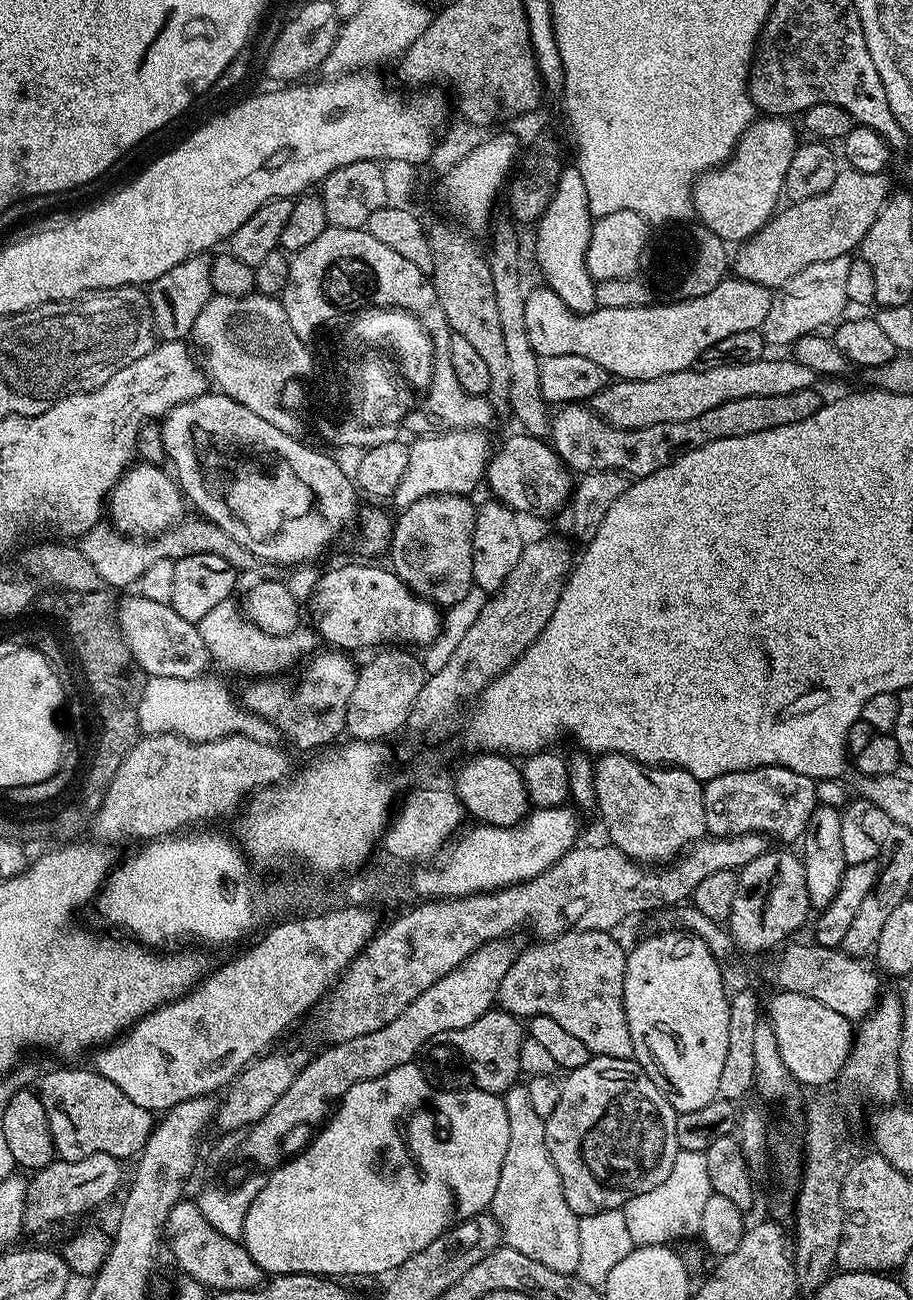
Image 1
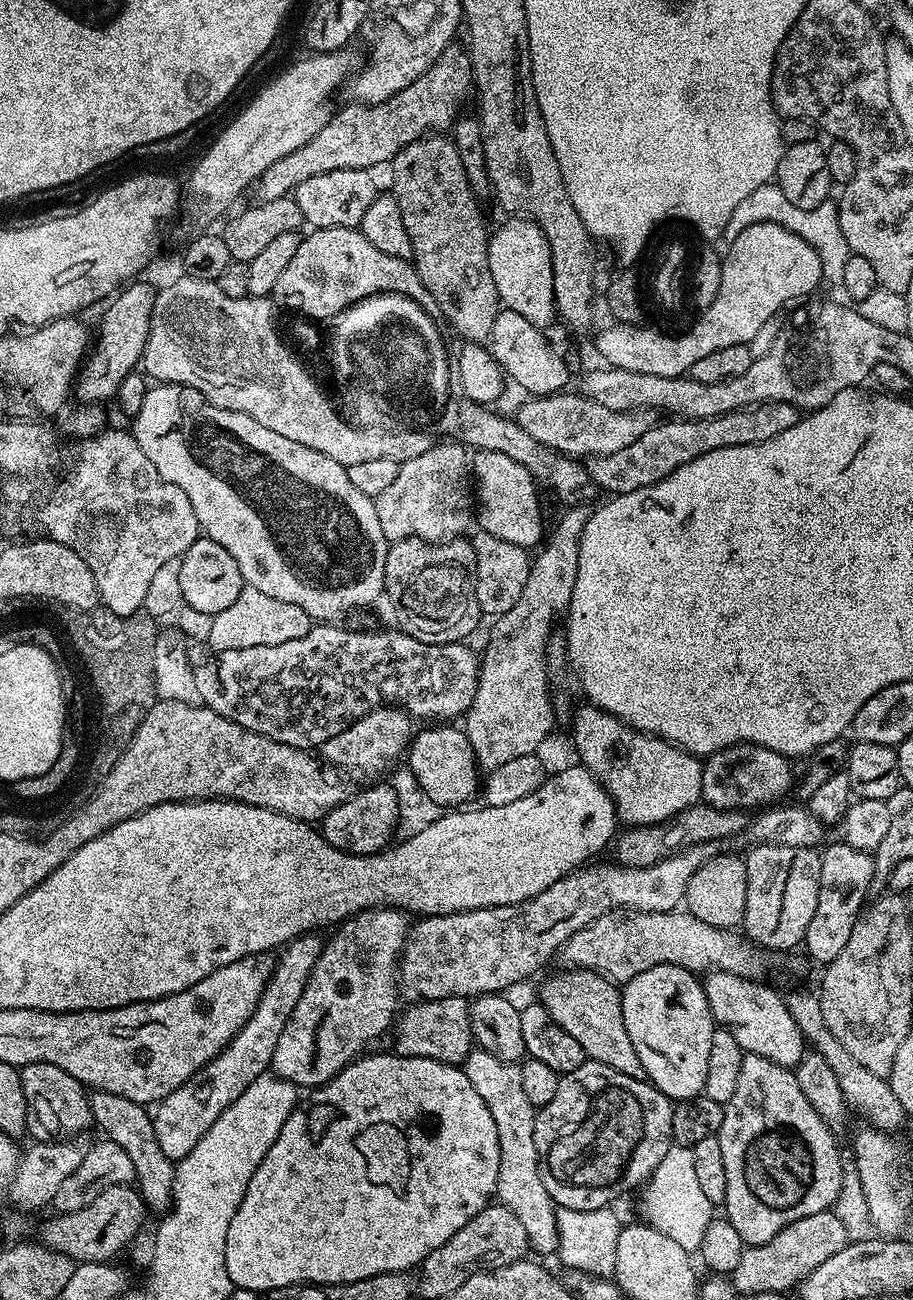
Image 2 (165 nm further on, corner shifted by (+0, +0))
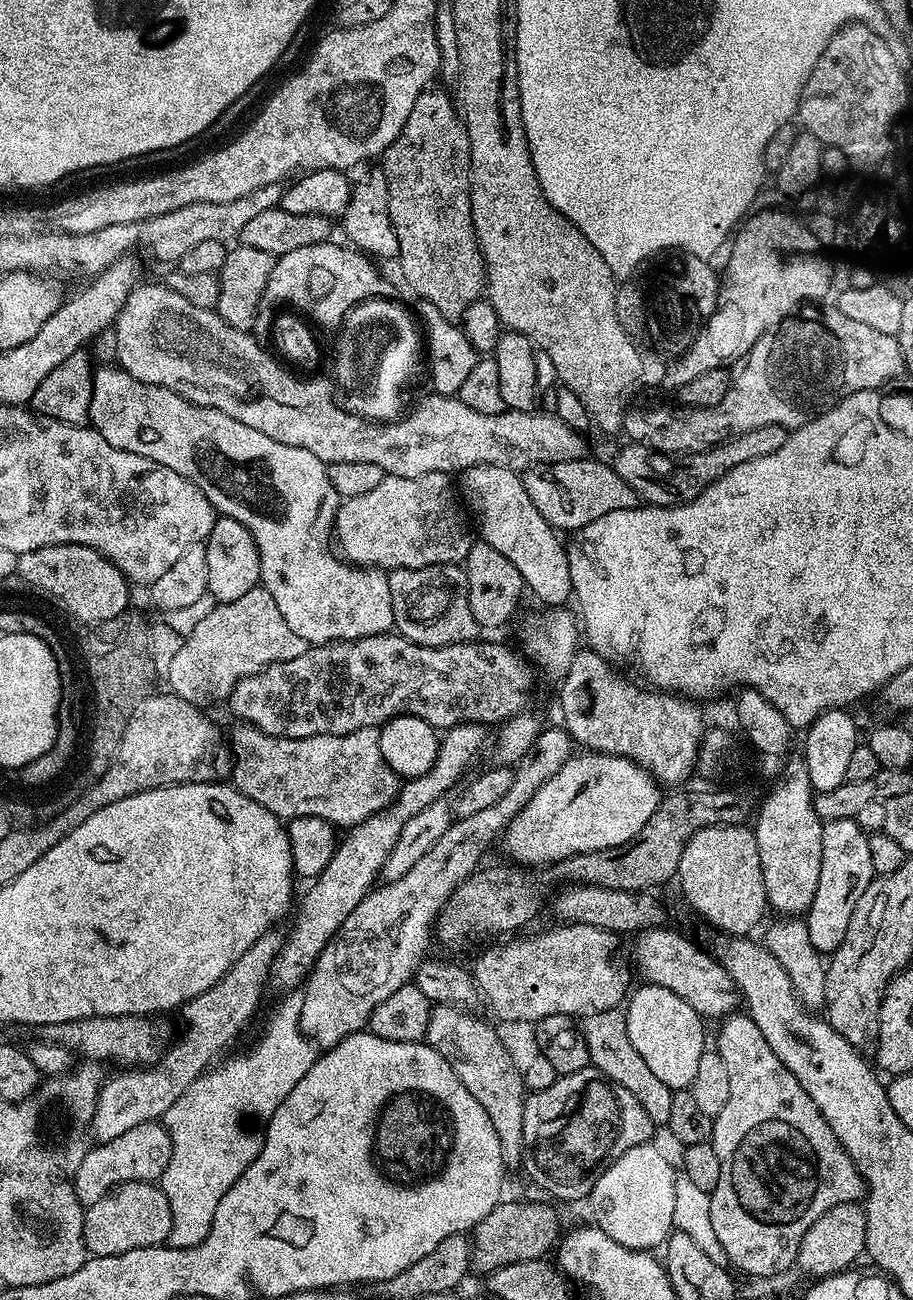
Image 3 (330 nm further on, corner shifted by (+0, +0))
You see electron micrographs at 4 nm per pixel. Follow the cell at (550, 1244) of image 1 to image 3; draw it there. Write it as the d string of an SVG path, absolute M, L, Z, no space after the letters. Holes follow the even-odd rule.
M435 1005L427 1024L426 1042L449 1062L454 1074L478 1098L478 1106L490 1114L498 1140L502 1142L505 1165L519 1165L524 1150L524 1102L526 1089L523 1075L515 1068L504 1044L492 1024L472 1016L455 1005Z

